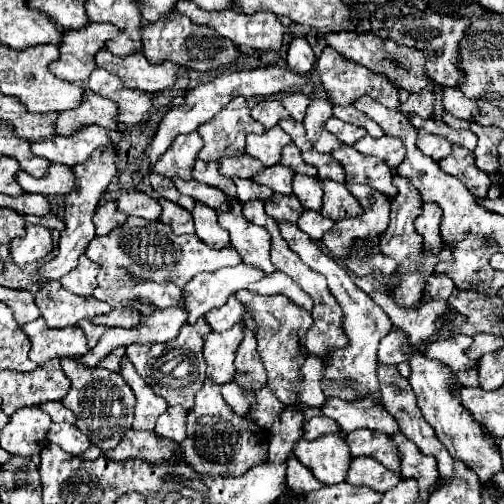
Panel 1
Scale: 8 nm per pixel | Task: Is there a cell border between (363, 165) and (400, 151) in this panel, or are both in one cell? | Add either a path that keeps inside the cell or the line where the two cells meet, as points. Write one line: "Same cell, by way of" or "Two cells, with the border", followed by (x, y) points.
Two cells, with the border (353, 146), (362, 154), (380, 157), (382, 160), (384, 160), (386, 164), (388, 164), (388, 166), (391, 168), (391, 171), (394, 172)

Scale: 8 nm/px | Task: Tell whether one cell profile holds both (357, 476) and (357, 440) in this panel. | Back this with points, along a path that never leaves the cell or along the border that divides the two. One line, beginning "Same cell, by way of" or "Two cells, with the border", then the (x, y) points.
Two cells, with the border (351, 457), (369, 456), (381, 462), (388, 470), (399, 472)

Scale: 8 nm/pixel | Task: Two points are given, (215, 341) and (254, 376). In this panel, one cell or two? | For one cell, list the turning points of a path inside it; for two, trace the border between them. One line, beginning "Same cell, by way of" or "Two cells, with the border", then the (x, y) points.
Two cells, with the border (235, 381), (235, 353), (238, 349), (238, 346), (240, 345), (240, 342), (243, 340), (244, 337), (241, 323)

